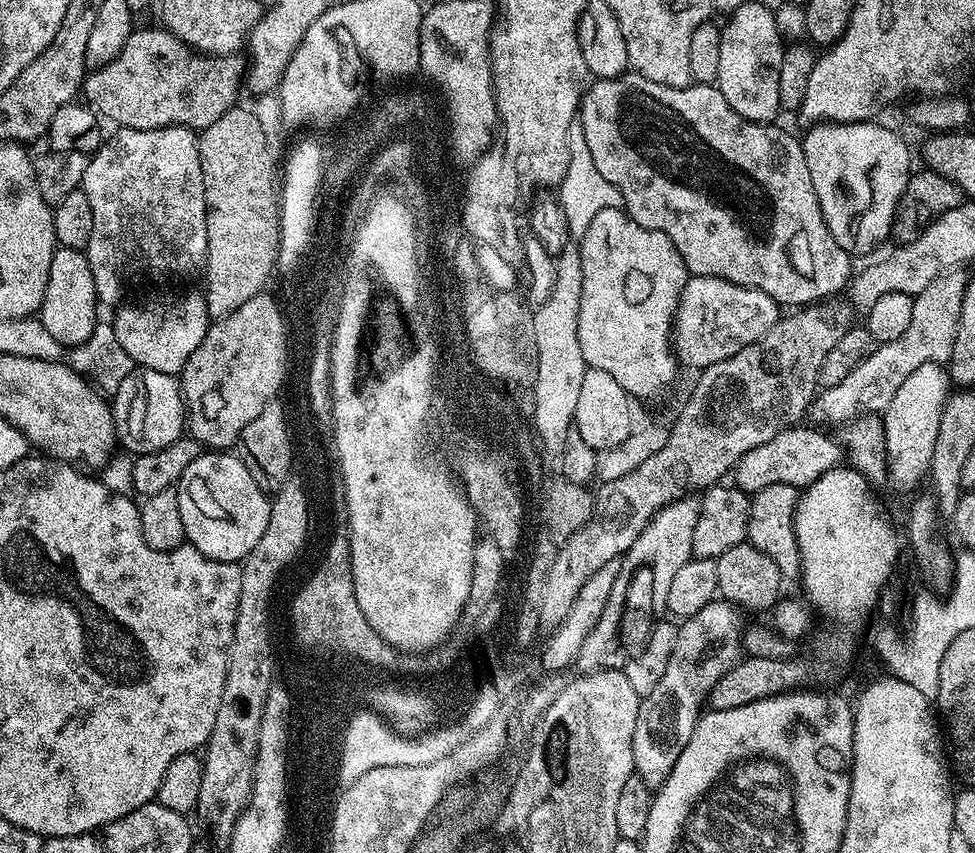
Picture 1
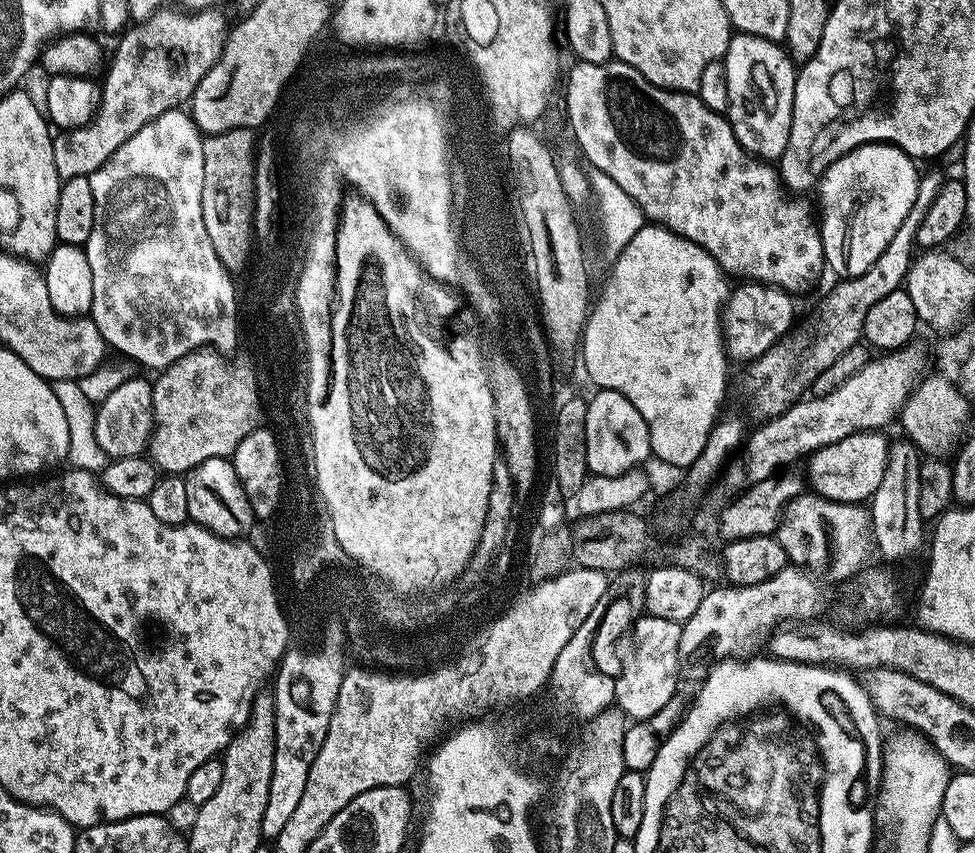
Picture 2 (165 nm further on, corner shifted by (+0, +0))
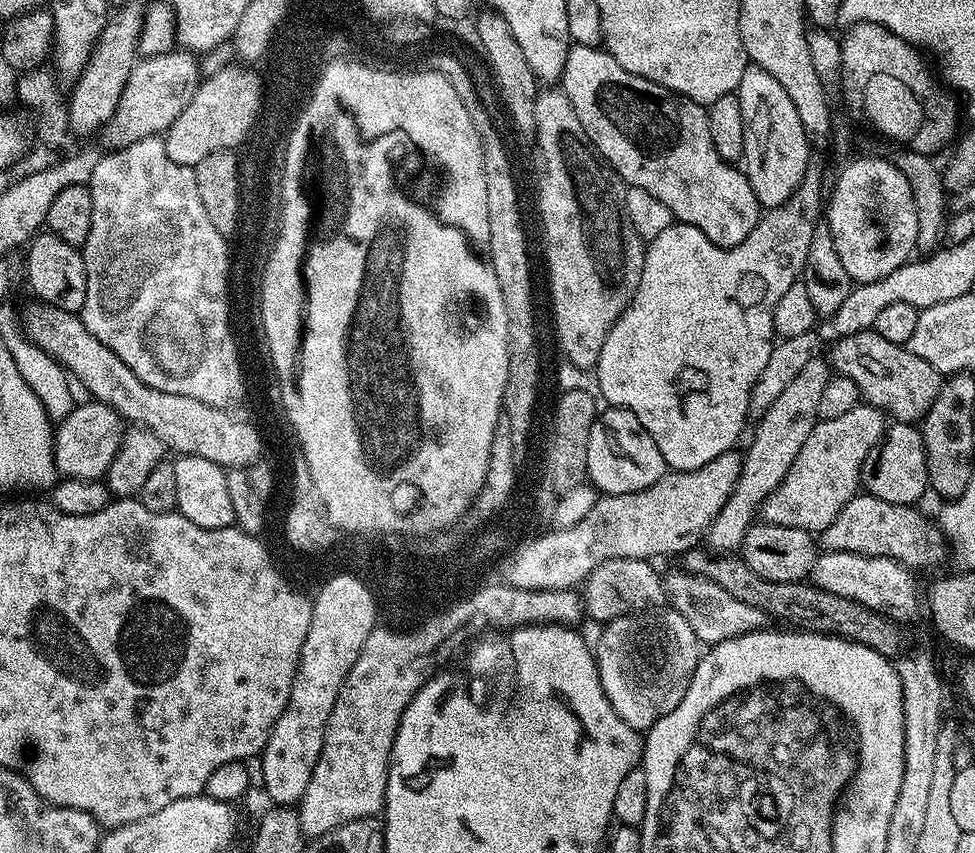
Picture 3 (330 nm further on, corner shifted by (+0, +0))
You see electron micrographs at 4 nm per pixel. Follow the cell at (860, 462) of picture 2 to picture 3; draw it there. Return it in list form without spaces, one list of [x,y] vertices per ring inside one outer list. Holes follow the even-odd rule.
[[[912,422],[893,423],[885,431],[884,438],[875,449],[874,455],[869,454],[865,458],[862,484],[867,495],[877,496],[886,502],[909,506],[920,502],[916,500],[922,499],[924,492],[929,491],[923,431]]]

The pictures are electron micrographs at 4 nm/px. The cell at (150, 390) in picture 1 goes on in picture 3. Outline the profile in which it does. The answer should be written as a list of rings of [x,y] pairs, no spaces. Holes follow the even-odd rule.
[[[99,402],[87,403],[77,403],[72,412],[54,428],[56,471],[64,478],[101,479],[107,473],[110,462],[114,462],[114,454],[118,454],[120,442],[126,435],[125,421],[111,406]]]

